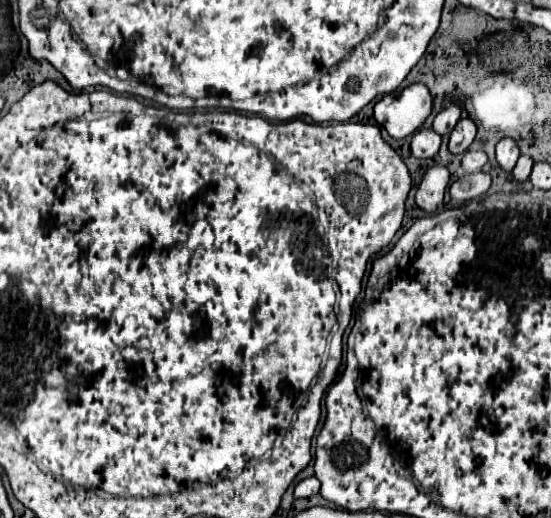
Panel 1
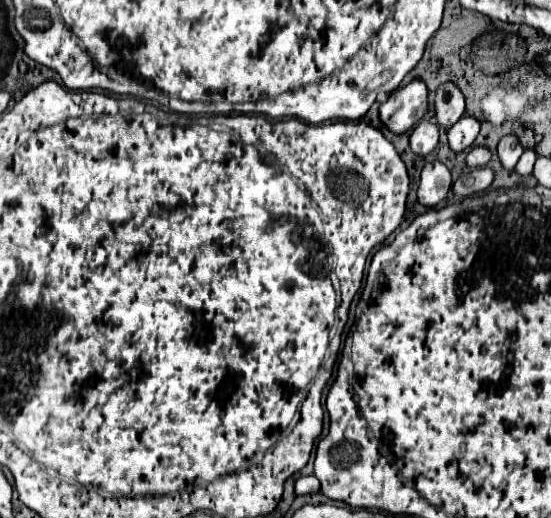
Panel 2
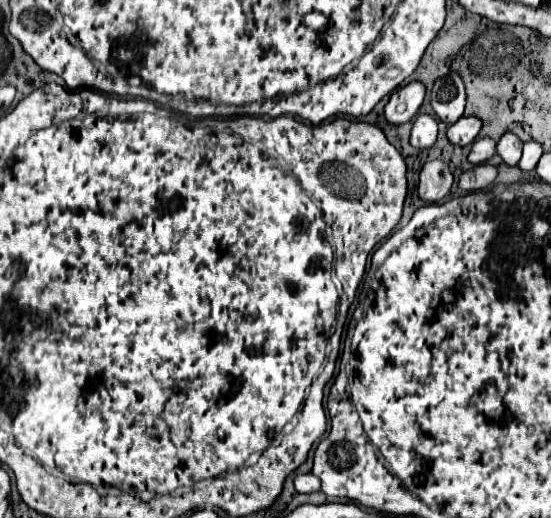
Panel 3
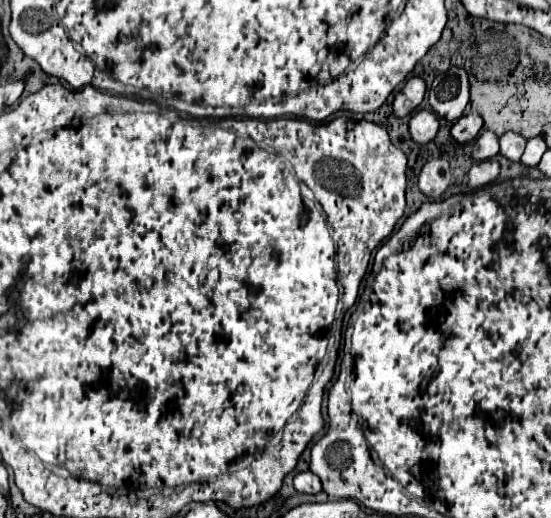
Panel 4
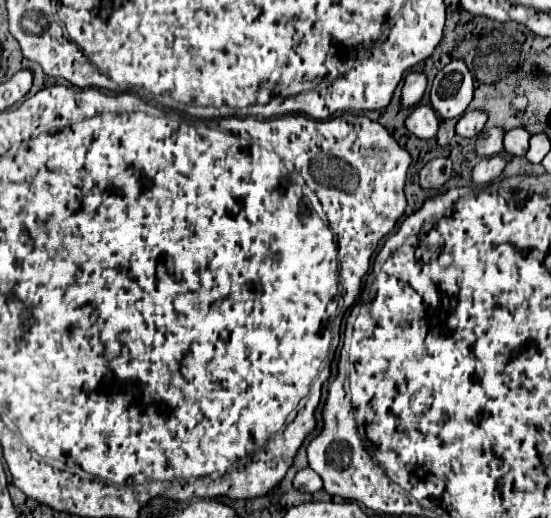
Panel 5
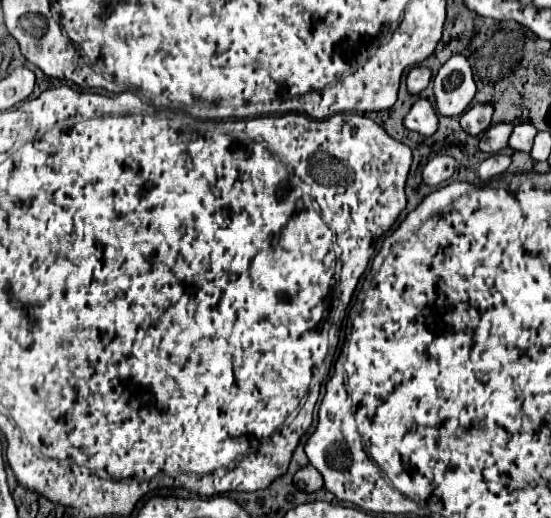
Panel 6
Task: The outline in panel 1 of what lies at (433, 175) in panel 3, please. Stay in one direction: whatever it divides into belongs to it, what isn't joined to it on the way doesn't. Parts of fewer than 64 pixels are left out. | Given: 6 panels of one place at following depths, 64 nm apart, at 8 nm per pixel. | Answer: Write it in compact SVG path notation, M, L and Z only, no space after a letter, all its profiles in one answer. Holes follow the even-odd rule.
M436 164L436 166L428 168L416 190L418 208L422 208L424 212L434 212L444 200L448 182L450 182L450 172L446 166Z

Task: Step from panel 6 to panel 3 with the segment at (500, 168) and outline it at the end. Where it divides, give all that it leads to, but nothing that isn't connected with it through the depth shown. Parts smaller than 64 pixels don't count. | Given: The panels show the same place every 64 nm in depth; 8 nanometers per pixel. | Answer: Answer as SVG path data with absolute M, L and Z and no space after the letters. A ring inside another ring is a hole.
M480 164L468 172L464 172L460 176L460 188L466 192L476 192L476 190L484 190L486 186L490 186L496 178L498 170L492 164Z

